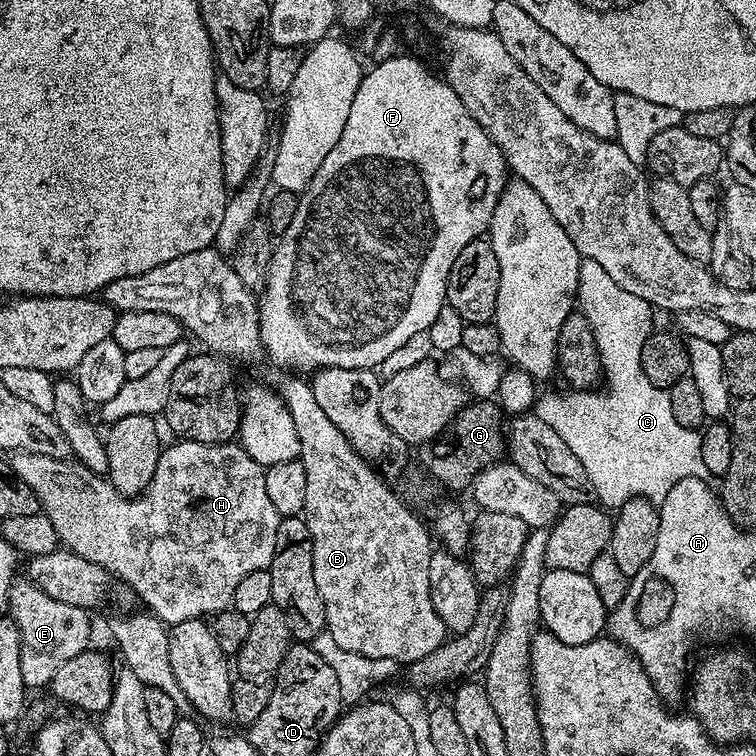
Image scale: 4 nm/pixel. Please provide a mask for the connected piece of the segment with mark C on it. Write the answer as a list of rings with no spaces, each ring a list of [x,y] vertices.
[[[581,259],[576,294],[579,311],[590,322],[594,342],[598,342],[608,396],[599,396],[596,390],[563,390],[557,396],[543,393],[536,401],[534,415],[570,446],[586,474],[590,474],[597,494],[604,492],[604,436],[612,436],[613,509],[619,510],[636,496],[662,501],[670,494],[670,486],[682,482],[682,478],[708,480],[702,463],[700,432],[680,425],[674,418],[674,406],[670,406],[669,389],[654,386],[646,378],[646,370],[642,370],[642,346],[646,346],[646,338],[654,330],[652,305],[638,298],[638,294],[622,290],[593,260]]]

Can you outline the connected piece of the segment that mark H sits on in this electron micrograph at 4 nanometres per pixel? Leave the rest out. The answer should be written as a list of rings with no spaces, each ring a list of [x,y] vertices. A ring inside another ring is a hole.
[[[177,439],[172,443],[176,444],[170,445],[169,448],[167,445],[161,451],[158,458],[158,470],[154,470],[154,478],[148,489],[141,496],[133,497],[121,496],[118,490],[114,490],[114,486],[107,478],[94,475],[85,464],[72,458],[59,460],[58,458],[46,458],[46,454],[18,452],[10,460],[14,474],[18,474],[18,478],[22,478],[22,482],[26,482],[26,486],[30,486],[30,490],[34,490],[40,503],[40,511],[46,518],[50,518],[50,522],[54,522],[54,530],[60,538],[60,544],[67,551],[86,558],[86,562],[94,562],[98,566],[102,566],[107,572],[112,573],[117,581],[128,585],[136,593],[137,601],[153,616],[158,617],[169,626],[187,620],[208,618],[217,612],[225,611],[232,603],[232,595],[234,589],[238,587],[238,582],[242,582],[242,578],[246,578],[246,574],[263,572],[272,564],[278,538],[278,526],[282,519],[278,510],[274,510],[274,505],[266,494],[265,465],[254,462],[254,458],[250,458],[248,451],[240,447],[239,443],[207,444],[182,439]]]

